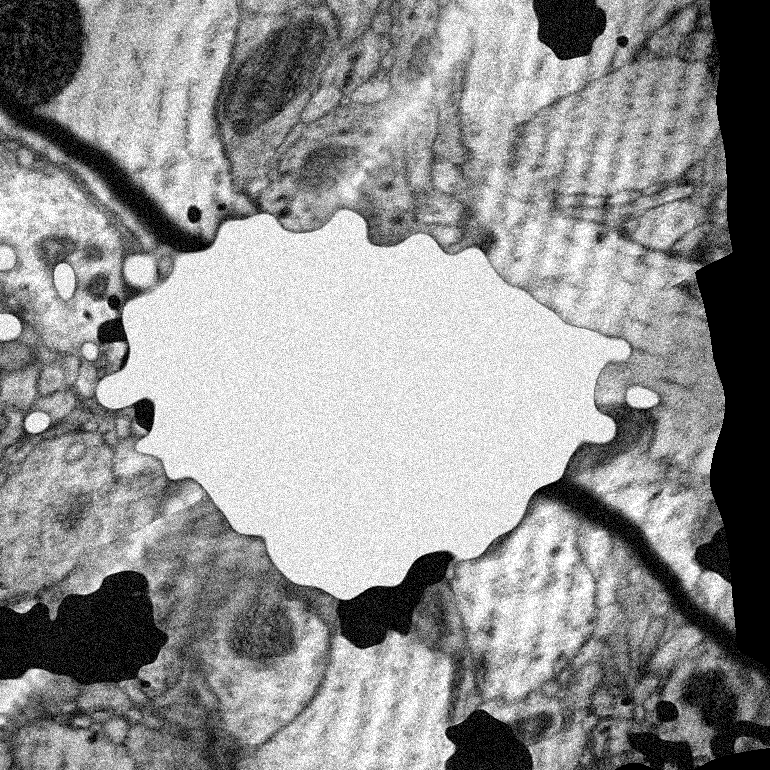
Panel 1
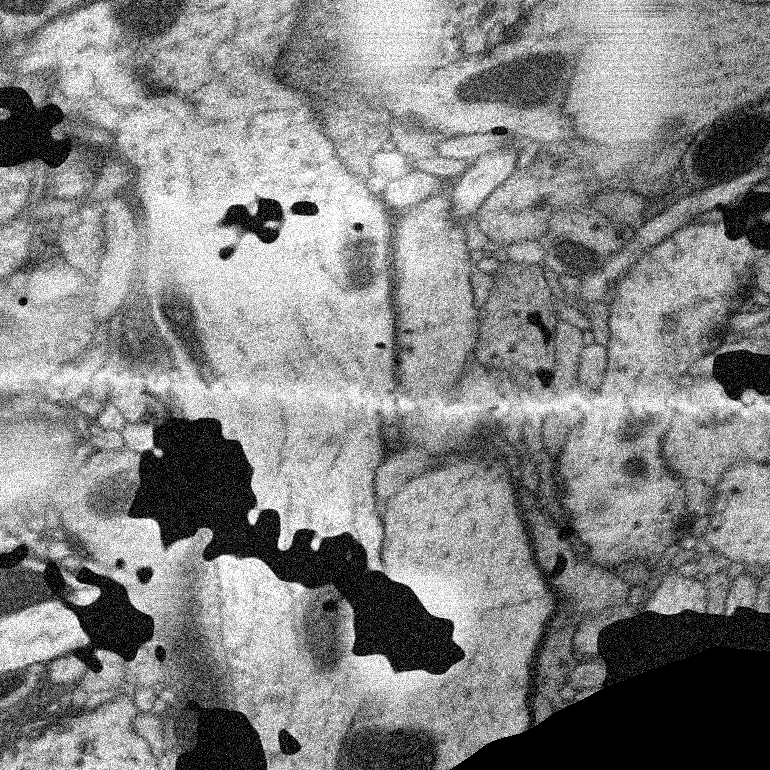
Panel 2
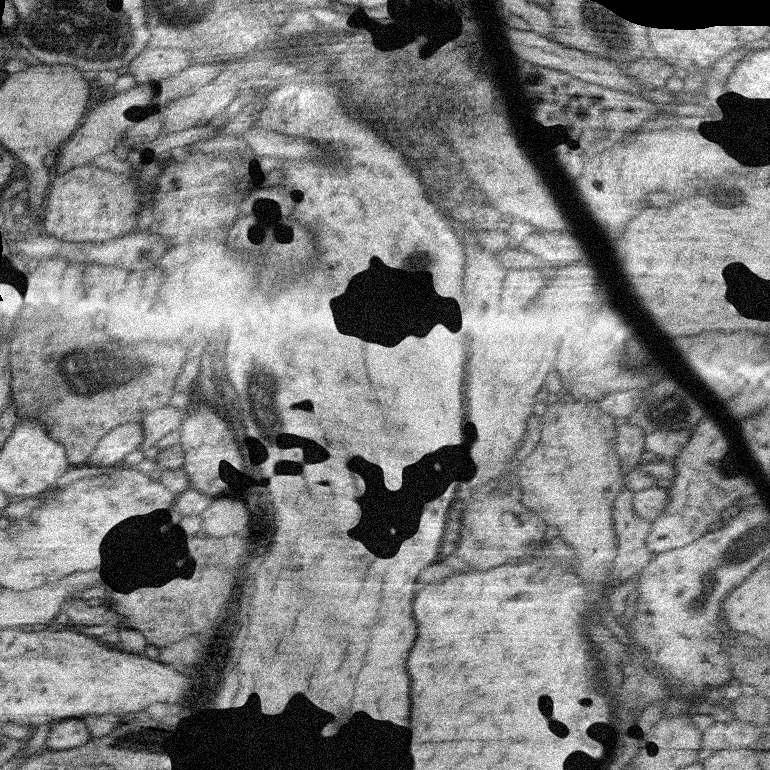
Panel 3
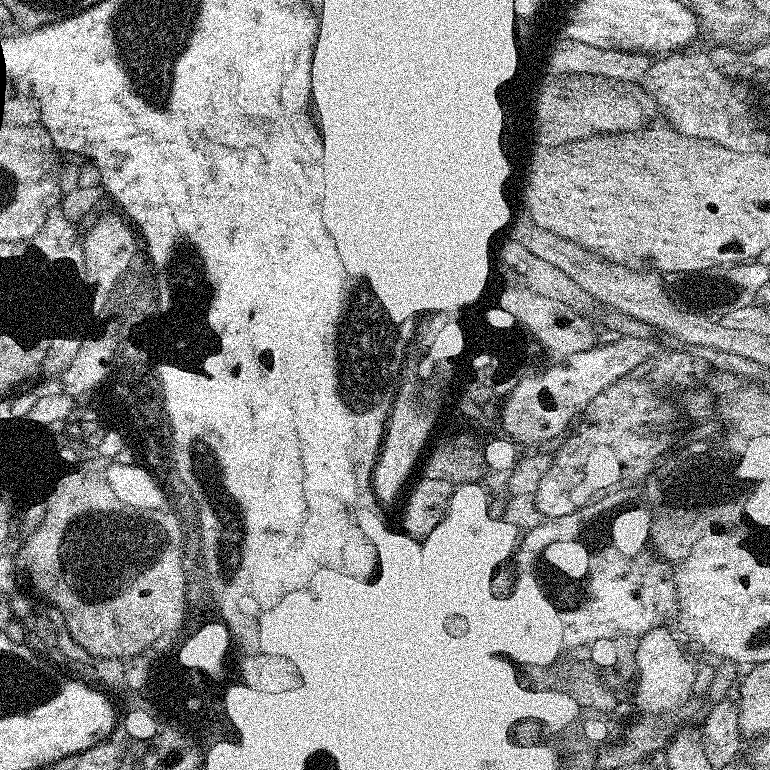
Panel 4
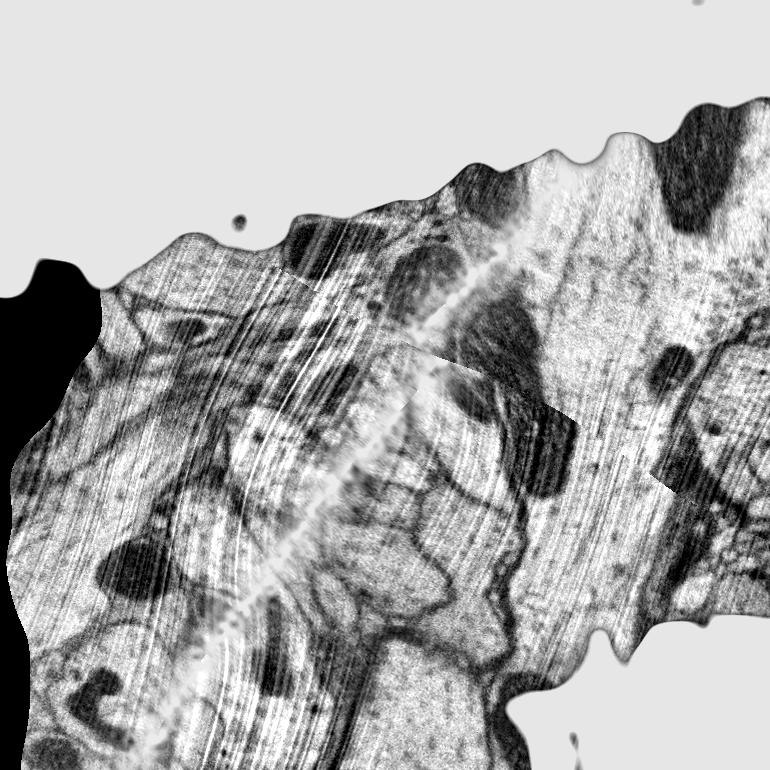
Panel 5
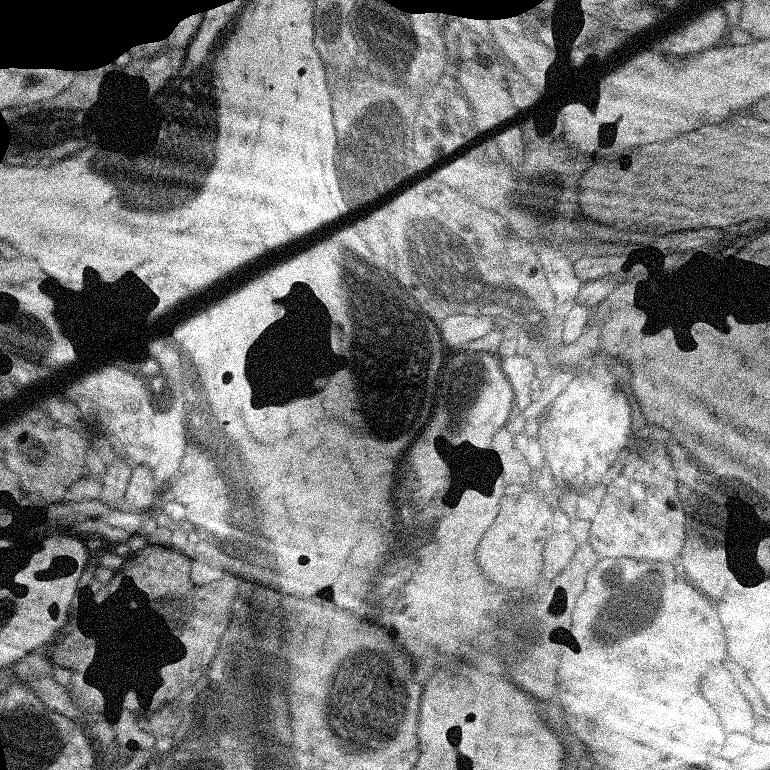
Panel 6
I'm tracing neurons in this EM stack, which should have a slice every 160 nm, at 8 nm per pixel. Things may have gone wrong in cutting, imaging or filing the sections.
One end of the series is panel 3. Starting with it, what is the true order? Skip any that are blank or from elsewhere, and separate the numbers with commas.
3, 2, 4, 5, 6, 1

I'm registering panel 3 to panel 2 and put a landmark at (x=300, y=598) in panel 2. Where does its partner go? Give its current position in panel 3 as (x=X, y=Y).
(x=316, y=690)

